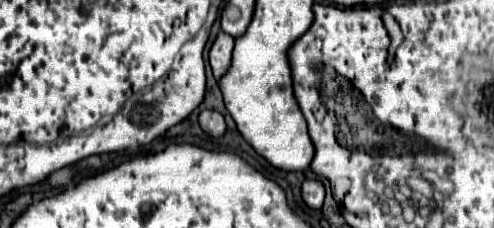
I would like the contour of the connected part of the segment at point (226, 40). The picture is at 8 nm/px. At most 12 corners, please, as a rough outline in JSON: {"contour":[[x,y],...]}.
{"contour":[[220,30],[208,62],[216,80],[228,70],[234,38]]}

